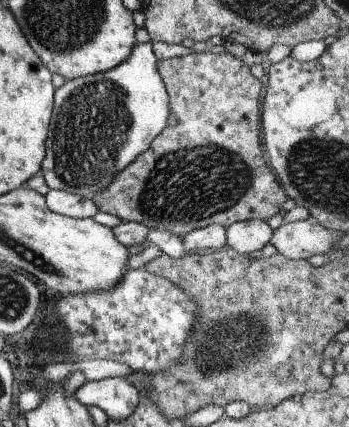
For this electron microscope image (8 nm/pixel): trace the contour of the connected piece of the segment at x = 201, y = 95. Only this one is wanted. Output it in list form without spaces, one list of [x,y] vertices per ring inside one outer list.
[[[208,50],[157,60],[156,69],[169,99],[169,111],[174,114],[174,124],[166,126],[145,152],[120,170],[104,190],[92,196],[98,211],[176,236],[212,224],[226,228],[246,220],[267,221],[280,213],[288,196],[262,159],[258,139],[258,100],[263,81],[256,80],[235,56],[225,52],[212,54]]]

